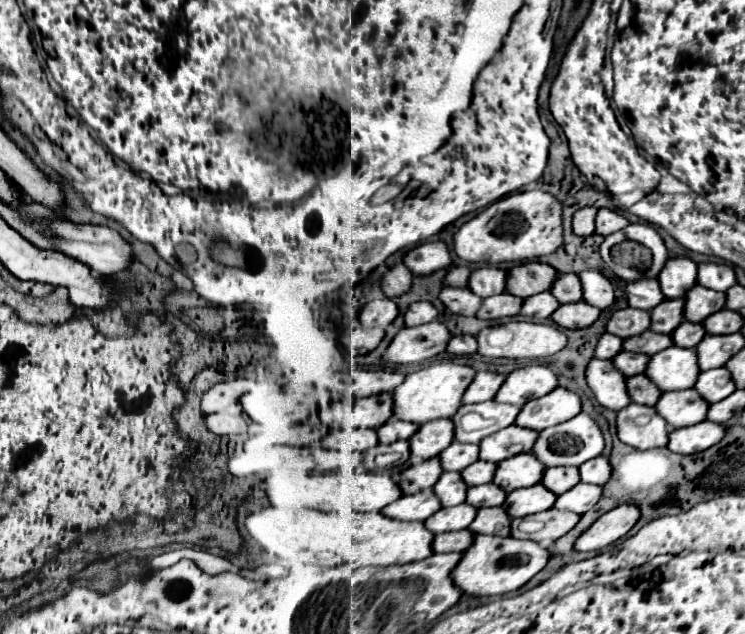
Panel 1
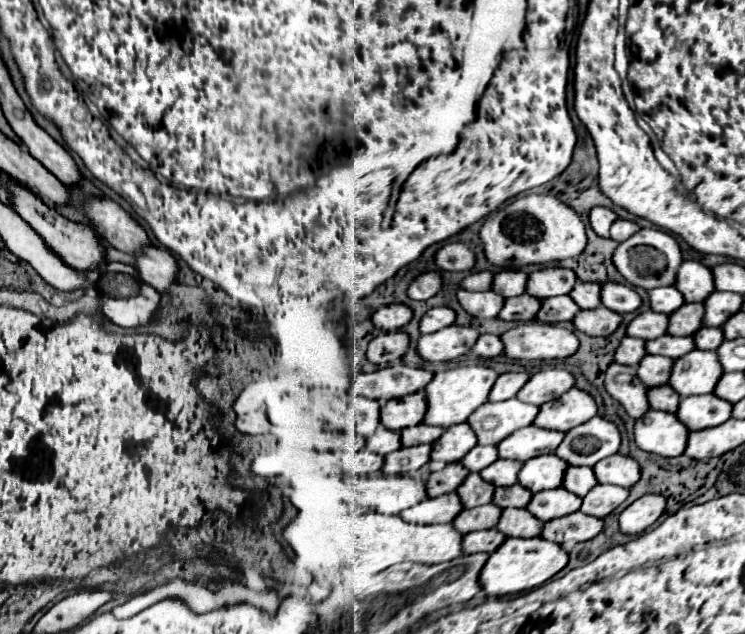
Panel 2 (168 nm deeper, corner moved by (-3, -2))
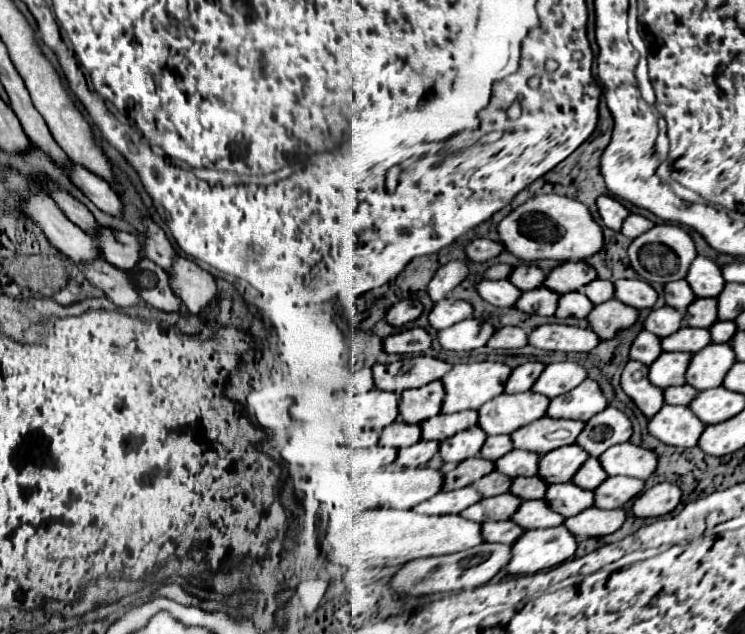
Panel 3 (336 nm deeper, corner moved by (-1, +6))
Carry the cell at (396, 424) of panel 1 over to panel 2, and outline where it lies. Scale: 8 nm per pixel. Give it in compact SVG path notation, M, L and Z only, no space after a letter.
M418 424L418 426L410 426L410 428L404 428L402 430L402 442L404 442L404 446L432 444L444 432L446 432L446 428L432 428L428 424Z

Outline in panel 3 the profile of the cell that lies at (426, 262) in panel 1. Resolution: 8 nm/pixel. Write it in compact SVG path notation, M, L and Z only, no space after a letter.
M476 238L476 240L472 240L472 242L468 242L464 246L464 254L472 262L486 262L486 260L498 256L500 252L502 252L502 244L500 242L484 240L484 238Z

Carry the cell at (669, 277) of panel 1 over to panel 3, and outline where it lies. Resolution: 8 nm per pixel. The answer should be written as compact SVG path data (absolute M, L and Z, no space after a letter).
M704 256L694 258L694 262L688 268L686 282L690 284L692 292L698 298L718 296L718 292L722 292L722 288L726 284L726 282L722 282L720 266L716 262L712 262L710 258L704 258Z

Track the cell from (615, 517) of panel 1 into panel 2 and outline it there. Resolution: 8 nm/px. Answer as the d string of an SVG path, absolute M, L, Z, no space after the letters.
M644 494L620 514L620 530L624 534L640 534L652 526L666 510L662 494Z

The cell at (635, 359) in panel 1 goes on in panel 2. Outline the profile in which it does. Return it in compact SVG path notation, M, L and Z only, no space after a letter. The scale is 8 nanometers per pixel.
M644 356L644 360L638 366L638 378L648 386L648 388L656 388L656 386L664 386L670 380L672 374L672 358L666 356Z

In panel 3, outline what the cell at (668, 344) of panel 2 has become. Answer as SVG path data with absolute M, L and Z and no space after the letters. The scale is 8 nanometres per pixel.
M682 326L678 332L674 332L672 336L662 338L662 350L680 350L680 352L698 352L702 350L706 344L710 344L710 332L702 330L702 328L690 328L690 326Z

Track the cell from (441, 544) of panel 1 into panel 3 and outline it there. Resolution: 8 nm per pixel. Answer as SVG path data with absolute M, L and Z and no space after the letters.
M512 520L506 522L484 522L482 524L482 538L484 542L502 542L502 544L514 544L514 540L518 540L518 536L524 530L518 530L518 524L514 524Z

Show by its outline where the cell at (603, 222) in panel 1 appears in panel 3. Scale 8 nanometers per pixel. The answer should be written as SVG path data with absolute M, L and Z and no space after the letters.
M630 214L630 216L624 220L624 224L622 224L622 230L620 230L620 232L632 240L634 236L640 236L642 232L650 230L652 226L654 226L654 224L652 224L648 218L638 216L638 214Z

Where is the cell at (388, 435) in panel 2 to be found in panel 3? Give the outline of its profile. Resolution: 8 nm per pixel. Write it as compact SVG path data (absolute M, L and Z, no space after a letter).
M396 420L396 422L388 424L380 434L380 446L402 448L402 446L416 444L418 440L420 440L420 426L416 426L416 424L410 426L402 420Z

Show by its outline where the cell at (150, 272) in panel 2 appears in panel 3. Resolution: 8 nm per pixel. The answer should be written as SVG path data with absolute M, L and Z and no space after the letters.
M182 256L174 258L172 268L168 270L168 278L174 294L192 314L198 314L216 296L214 278Z

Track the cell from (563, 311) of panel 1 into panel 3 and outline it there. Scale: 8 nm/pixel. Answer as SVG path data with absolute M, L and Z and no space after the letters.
M606 300L598 306L592 308L592 312L588 314L588 324L590 328L602 338L608 340L612 338L618 330L630 328L638 318L638 310L618 302L618 300Z

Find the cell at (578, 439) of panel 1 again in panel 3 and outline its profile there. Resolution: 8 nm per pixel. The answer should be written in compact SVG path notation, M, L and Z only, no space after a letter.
M608 406L606 410L594 414L586 422L576 444L584 448L592 458L598 458L610 446L628 442L630 434L632 434L632 422L628 420L628 416L622 410Z

